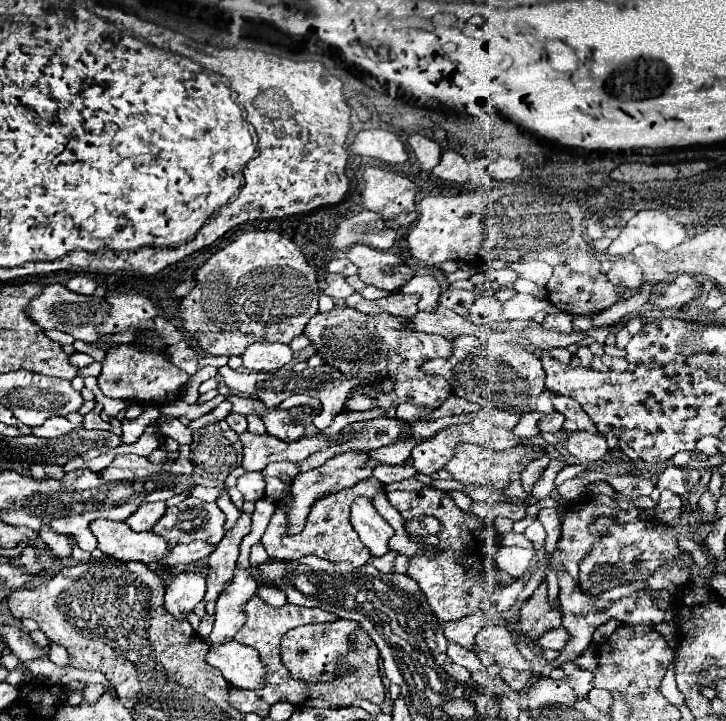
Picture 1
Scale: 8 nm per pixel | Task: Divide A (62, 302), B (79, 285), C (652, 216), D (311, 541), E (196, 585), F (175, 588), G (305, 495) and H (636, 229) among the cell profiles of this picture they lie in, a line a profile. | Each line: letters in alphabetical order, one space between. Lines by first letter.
A
B
C H
D
E F
G

